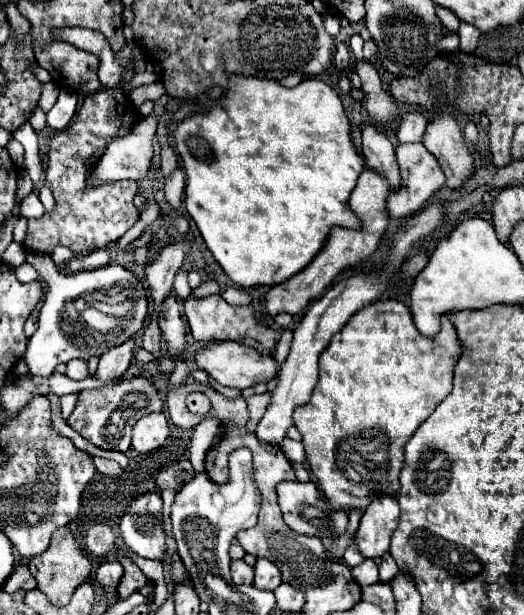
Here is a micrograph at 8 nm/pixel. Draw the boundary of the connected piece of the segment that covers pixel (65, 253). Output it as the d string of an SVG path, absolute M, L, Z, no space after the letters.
M57 246L51 254L51 257L58 269L62 271L63 265L65 265L67 261L70 261L74 257L74 254L68 247Z

